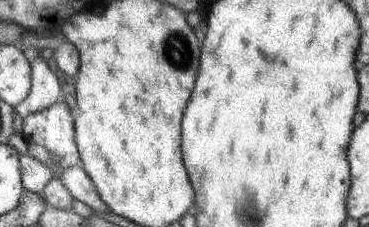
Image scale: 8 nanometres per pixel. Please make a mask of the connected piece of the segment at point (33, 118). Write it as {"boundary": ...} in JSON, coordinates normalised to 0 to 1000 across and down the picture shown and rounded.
{"boundary":[[[176,449],[149,454],[62,524],[62,604],[76,630],[98,630],[127,656],[173,744],[214,727],[201,520]]]}

